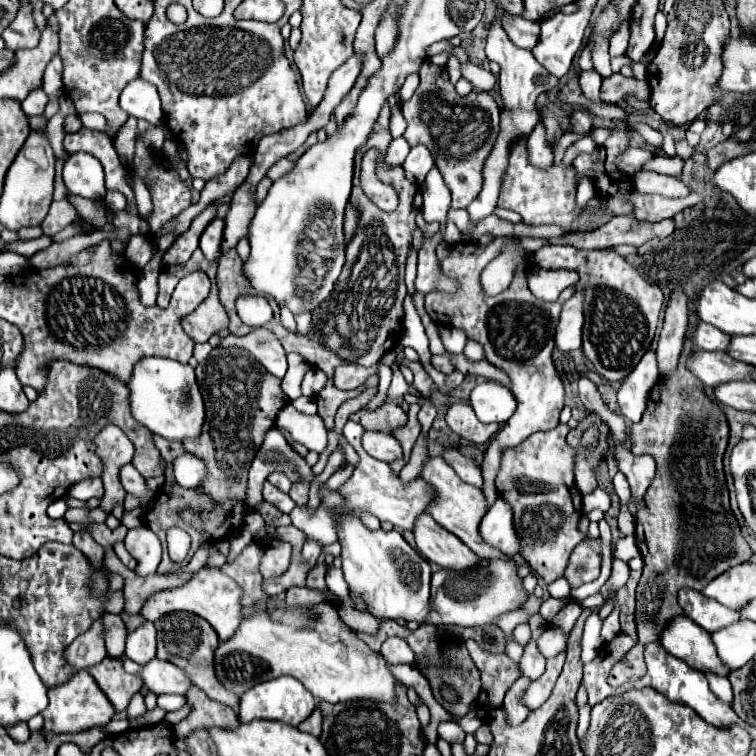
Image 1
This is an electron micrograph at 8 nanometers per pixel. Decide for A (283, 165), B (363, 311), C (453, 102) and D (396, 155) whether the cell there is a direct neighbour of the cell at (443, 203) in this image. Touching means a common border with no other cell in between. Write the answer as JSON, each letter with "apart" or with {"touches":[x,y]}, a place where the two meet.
{"A":"apart","B":{"touches":[421,196]},"C":{"touches":[444,184]},"D":"apart"}

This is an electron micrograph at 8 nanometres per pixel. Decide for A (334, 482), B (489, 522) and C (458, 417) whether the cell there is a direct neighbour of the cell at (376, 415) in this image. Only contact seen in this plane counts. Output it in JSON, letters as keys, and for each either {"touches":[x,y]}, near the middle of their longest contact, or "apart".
{"A":"apart","B":"apart","C":"apart"}

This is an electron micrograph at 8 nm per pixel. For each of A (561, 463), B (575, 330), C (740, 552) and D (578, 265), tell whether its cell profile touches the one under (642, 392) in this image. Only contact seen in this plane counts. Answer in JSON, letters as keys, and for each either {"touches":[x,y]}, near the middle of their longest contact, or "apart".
{"A":"apart","B":"apart","C":{"touches":[647,404]},"D":{"touches":[635,365]}}

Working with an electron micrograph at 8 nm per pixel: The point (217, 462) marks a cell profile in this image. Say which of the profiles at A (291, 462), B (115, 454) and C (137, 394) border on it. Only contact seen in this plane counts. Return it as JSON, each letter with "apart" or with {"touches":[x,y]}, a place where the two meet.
{"A":{"touches":[251,463]},"B":"apart","C":{"touches":[203,406]}}

